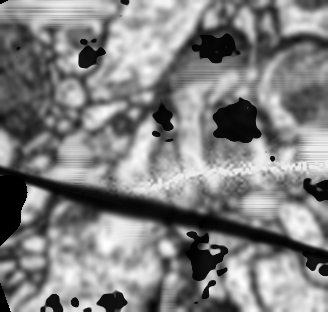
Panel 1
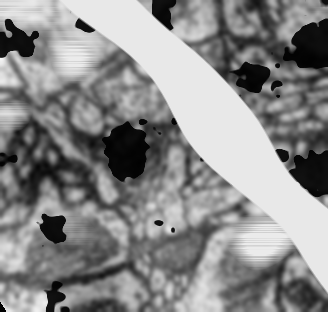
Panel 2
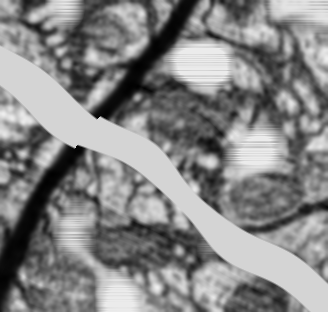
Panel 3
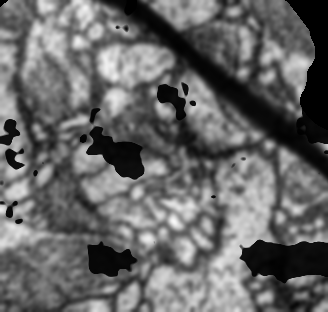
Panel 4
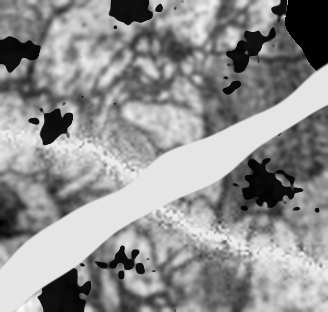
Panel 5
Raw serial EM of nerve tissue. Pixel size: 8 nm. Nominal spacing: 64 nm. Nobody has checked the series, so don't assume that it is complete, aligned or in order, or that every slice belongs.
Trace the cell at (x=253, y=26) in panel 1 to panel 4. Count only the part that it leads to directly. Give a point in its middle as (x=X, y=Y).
(x=17, y=192)

